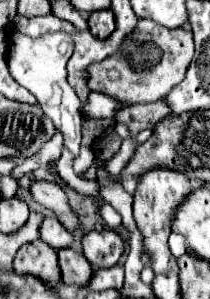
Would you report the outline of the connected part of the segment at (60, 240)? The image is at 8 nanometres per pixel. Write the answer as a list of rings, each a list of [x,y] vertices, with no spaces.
[[[48,214],[48,216],[42,220],[40,238],[42,238],[46,244],[50,244],[52,248],[56,248],[56,250],[68,248],[68,246],[74,244],[74,236],[72,236],[68,230],[64,230],[64,226],[58,224],[58,220],[56,220],[52,214]]]

